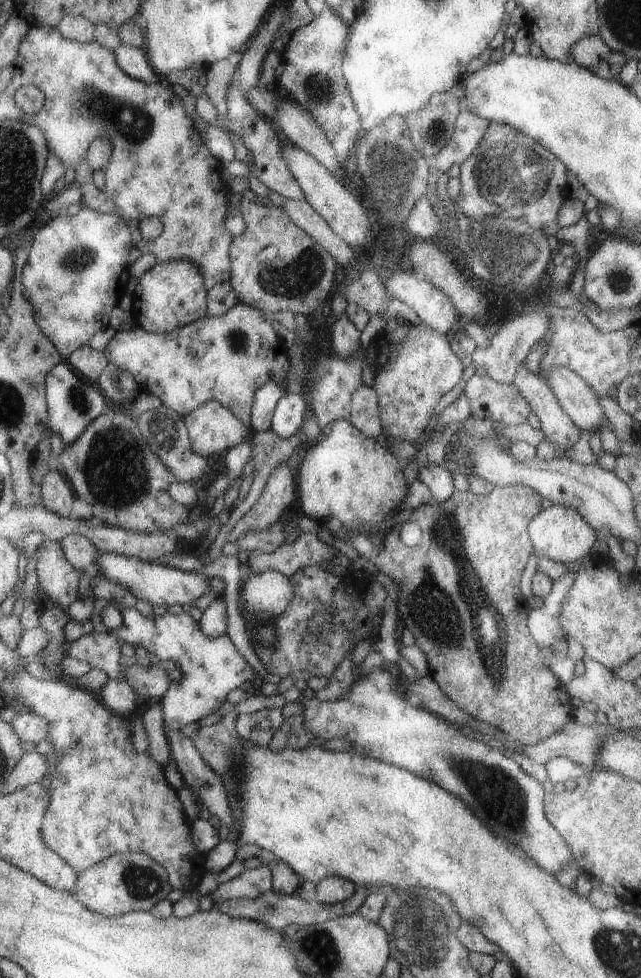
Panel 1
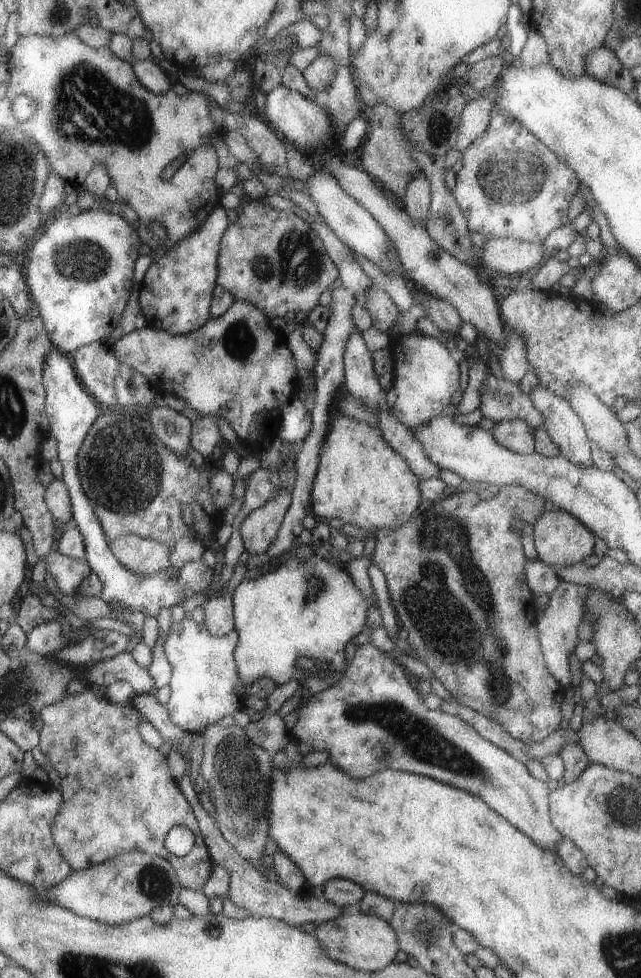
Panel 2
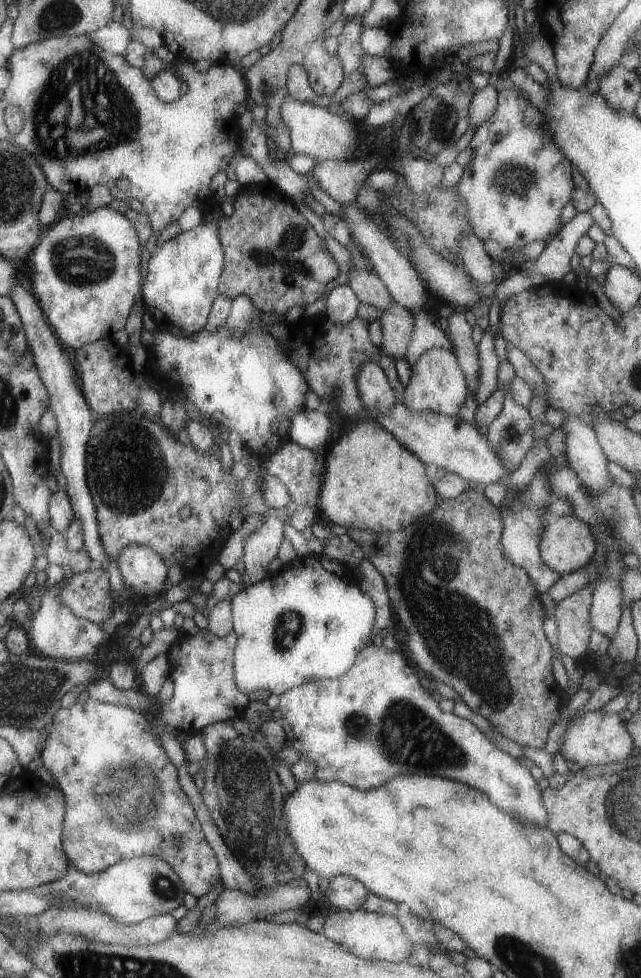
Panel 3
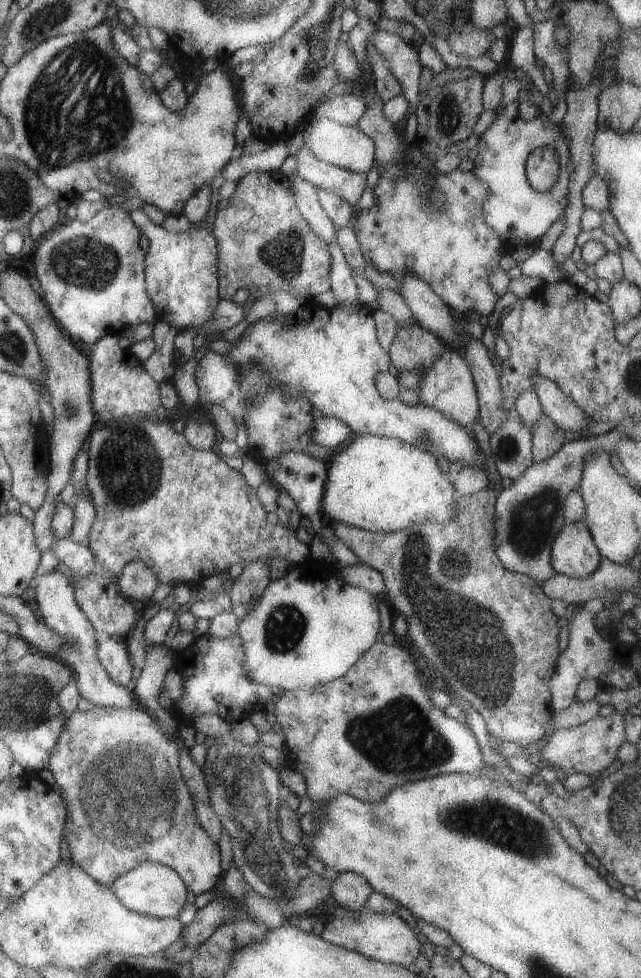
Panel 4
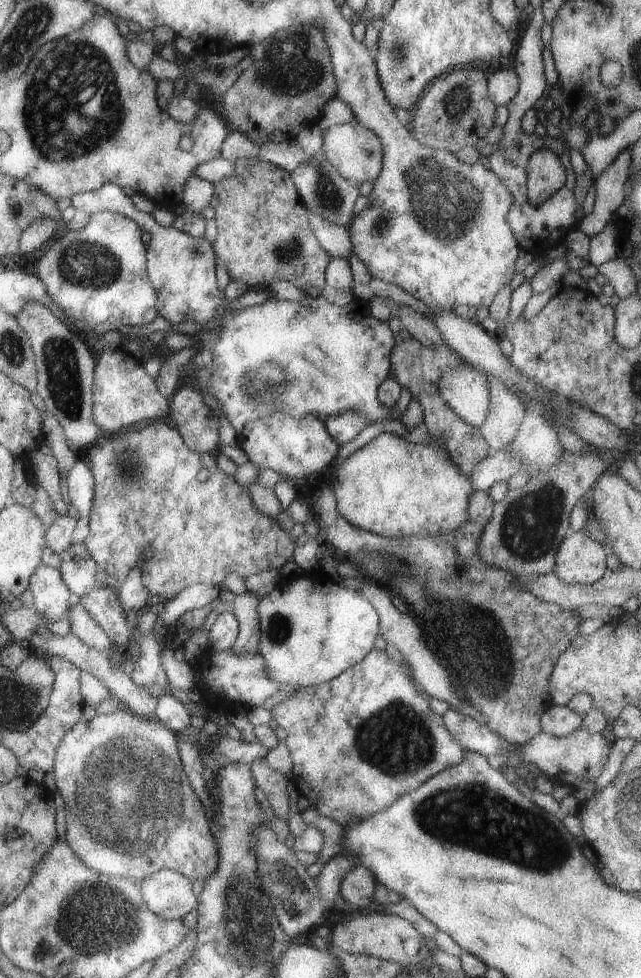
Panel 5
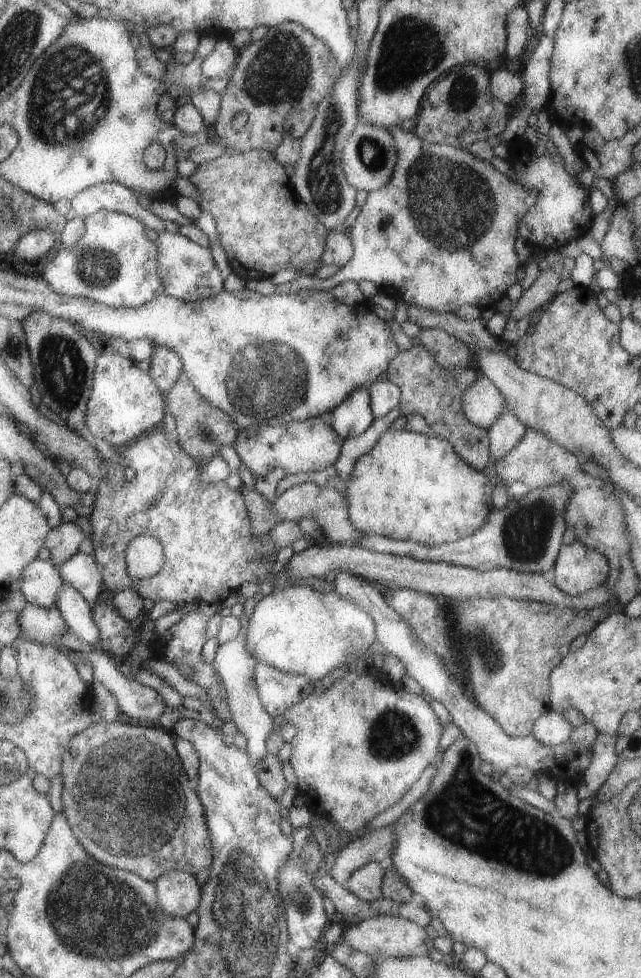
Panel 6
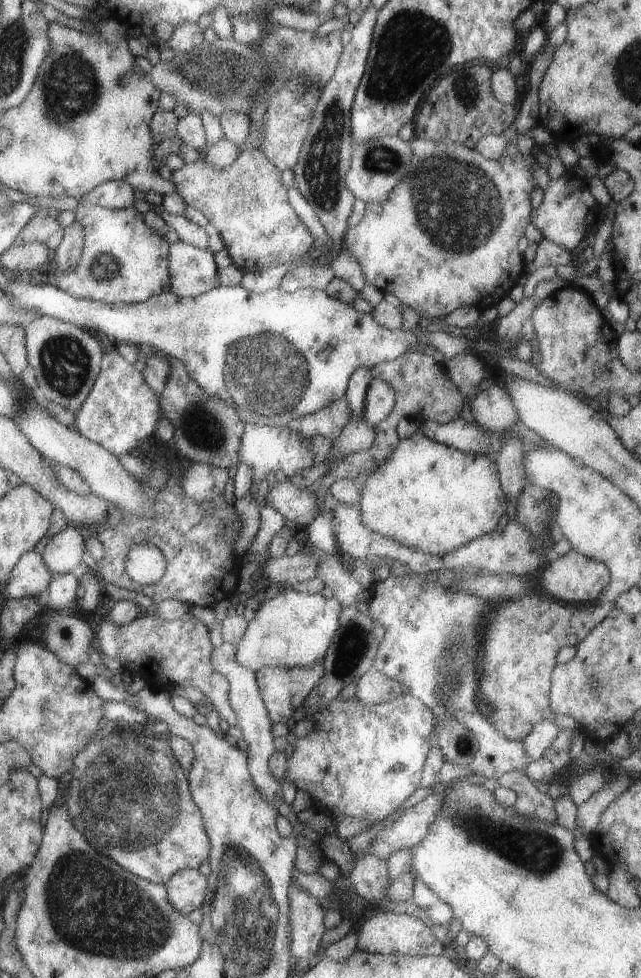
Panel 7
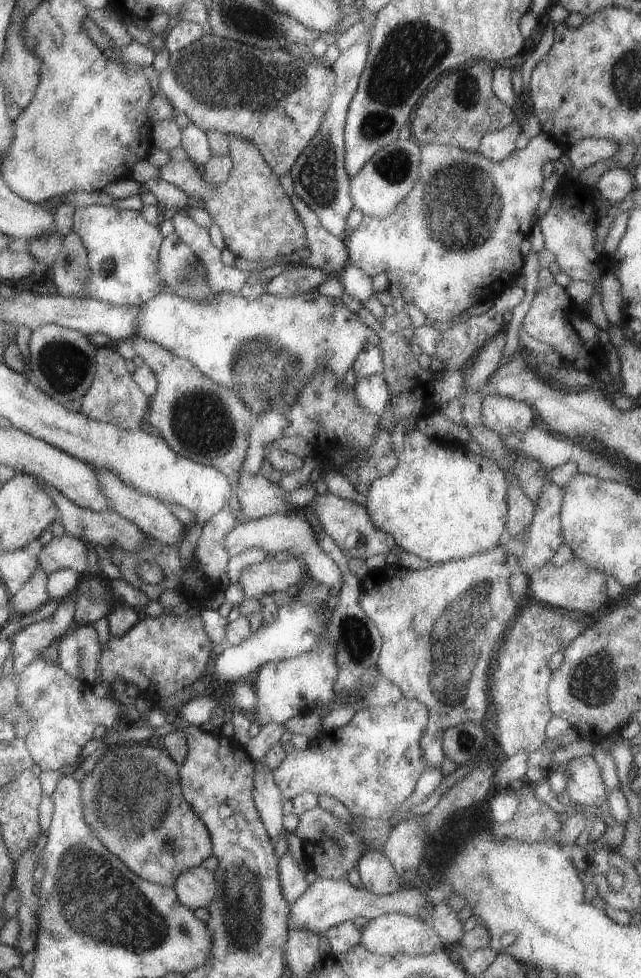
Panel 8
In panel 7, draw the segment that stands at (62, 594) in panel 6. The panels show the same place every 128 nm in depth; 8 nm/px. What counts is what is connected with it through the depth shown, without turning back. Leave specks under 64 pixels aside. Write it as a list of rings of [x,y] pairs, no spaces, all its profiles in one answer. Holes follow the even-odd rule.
[[[66,572],[55,576],[49,580],[45,592],[39,596],[39,609],[47,608],[80,615],[77,609],[80,591],[76,572]]]

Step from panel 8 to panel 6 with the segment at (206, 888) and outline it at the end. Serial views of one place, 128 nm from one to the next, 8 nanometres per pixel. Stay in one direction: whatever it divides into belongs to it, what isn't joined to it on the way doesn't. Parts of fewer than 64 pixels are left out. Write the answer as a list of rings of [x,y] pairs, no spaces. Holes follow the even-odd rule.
[[[170,870],[154,882],[157,906],[169,916],[185,918],[196,910],[201,896],[201,886],[183,871]]]

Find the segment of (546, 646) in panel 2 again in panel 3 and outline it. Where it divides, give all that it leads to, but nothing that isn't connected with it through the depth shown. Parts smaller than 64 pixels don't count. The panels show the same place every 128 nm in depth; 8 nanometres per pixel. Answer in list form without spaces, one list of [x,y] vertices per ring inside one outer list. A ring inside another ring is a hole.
[[[593,586],[579,588],[571,596],[556,602],[553,610],[552,617],[557,624],[557,643],[553,649],[557,650],[559,656],[569,656],[576,662],[587,654],[592,589]]]

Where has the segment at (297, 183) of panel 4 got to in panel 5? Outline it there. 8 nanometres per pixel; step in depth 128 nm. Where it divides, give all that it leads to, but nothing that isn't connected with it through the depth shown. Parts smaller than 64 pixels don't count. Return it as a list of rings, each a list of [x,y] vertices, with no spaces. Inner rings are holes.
[[[307,209],[307,222],[309,228],[319,243],[319,246],[330,256],[330,258],[346,258],[351,254],[351,246],[348,229],[332,222],[323,220],[321,216],[313,214]]]

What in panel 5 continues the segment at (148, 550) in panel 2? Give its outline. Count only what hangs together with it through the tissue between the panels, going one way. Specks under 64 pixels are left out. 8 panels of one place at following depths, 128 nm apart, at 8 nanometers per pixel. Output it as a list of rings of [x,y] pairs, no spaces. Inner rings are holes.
[[[135,564],[127,570],[127,576],[117,590],[117,600],[126,613],[140,613],[146,608],[145,600],[148,596],[147,590],[143,588],[141,566]]]

